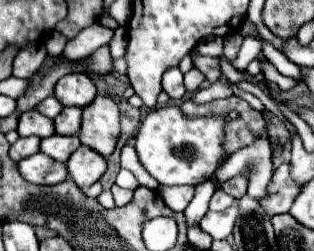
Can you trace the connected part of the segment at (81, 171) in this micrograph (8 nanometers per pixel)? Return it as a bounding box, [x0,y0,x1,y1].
[66,146,106,188]

